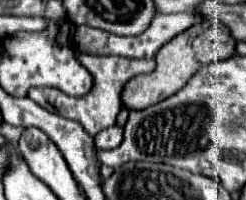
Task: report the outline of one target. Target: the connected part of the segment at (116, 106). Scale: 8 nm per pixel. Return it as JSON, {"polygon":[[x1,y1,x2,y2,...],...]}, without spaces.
{"polygon":[[75,52,77,60,91,72,93,76,93,88,85,96,65,96,65,92,57,88,31,88,29,98,37,102,41,108,49,112,57,112,63,118,77,120,83,124,83,128,91,134,97,136,103,128,109,128,115,124,115,118,121,110,121,92,127,80,131,80,137,74,147,74,155,70,155,60,137,60,137,58,123,58,123,56,93,56,93,54,81,54]]}

